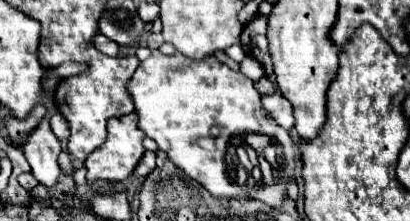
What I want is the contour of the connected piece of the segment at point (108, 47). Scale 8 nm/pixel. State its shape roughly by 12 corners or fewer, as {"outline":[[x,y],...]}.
{"outline":[[102,34],[92,38],[102,54],[118,56],[118,44]]}

